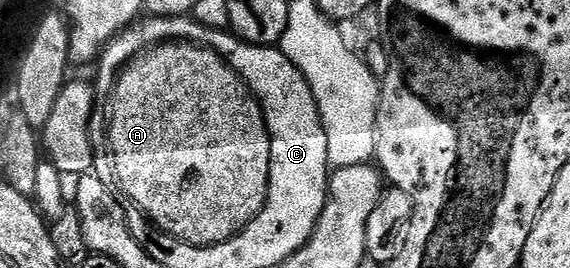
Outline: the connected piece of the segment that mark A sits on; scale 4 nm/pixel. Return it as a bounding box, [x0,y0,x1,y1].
[108,42,271,246]

